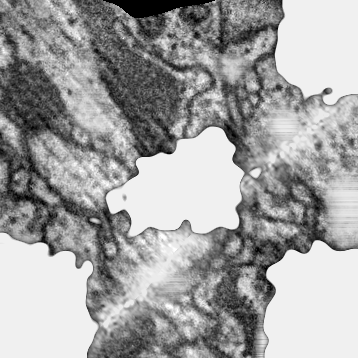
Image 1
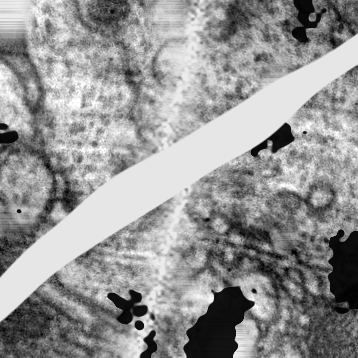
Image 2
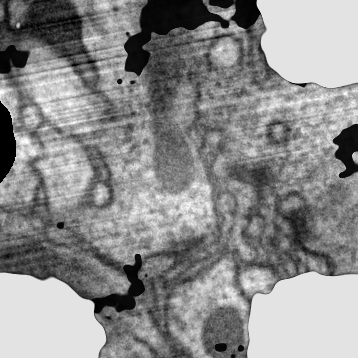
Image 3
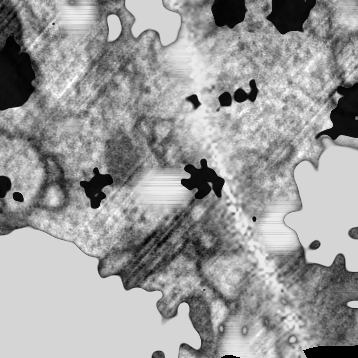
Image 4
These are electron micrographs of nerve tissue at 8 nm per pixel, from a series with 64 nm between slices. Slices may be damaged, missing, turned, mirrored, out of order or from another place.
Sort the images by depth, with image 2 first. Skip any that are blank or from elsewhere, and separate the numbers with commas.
2, 4, 3, 1

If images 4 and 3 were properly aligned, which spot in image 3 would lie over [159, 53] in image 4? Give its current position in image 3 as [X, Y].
[214, 63]

